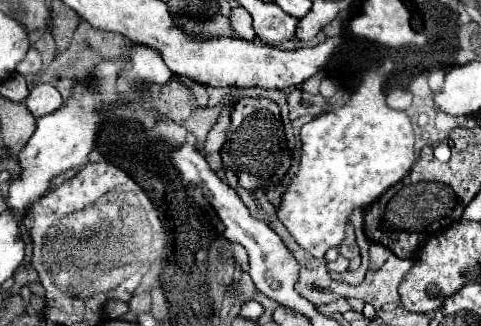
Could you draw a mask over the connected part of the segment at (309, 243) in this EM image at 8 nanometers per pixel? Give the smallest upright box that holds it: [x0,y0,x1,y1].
[277,59,415,257]

